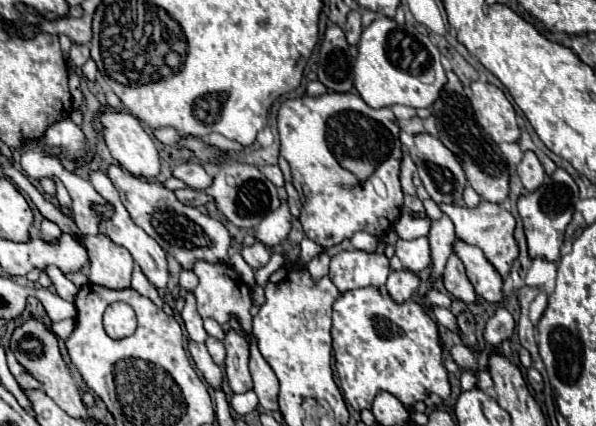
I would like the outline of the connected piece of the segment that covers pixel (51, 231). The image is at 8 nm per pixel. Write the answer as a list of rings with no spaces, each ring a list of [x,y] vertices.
[[[43,218],[41,226],[39,226],[39,234],[41,234],[41,238],[45,238],[45,240],[55,240],[55,238],[59,238],[61,230],[59,230],[59,226],[57,226],[55,222]]]

